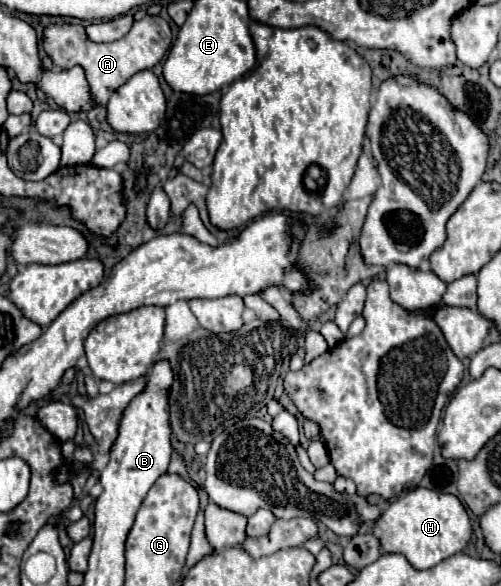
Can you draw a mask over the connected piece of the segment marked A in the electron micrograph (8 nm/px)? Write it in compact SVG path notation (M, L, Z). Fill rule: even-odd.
M144 16L142 20L134 22L132 30L124 38L108 44L96 44L88 40L82 24L50 24L44 28L42 36L44 52L52 58L56 68L60 70L68 70L72 66L84 68L92 102L102 108L108 104L110 94L118 86L122 86L128 78L132 78L136 72L154 68L168 52L170 42L172 42L172 32L162 16Z

